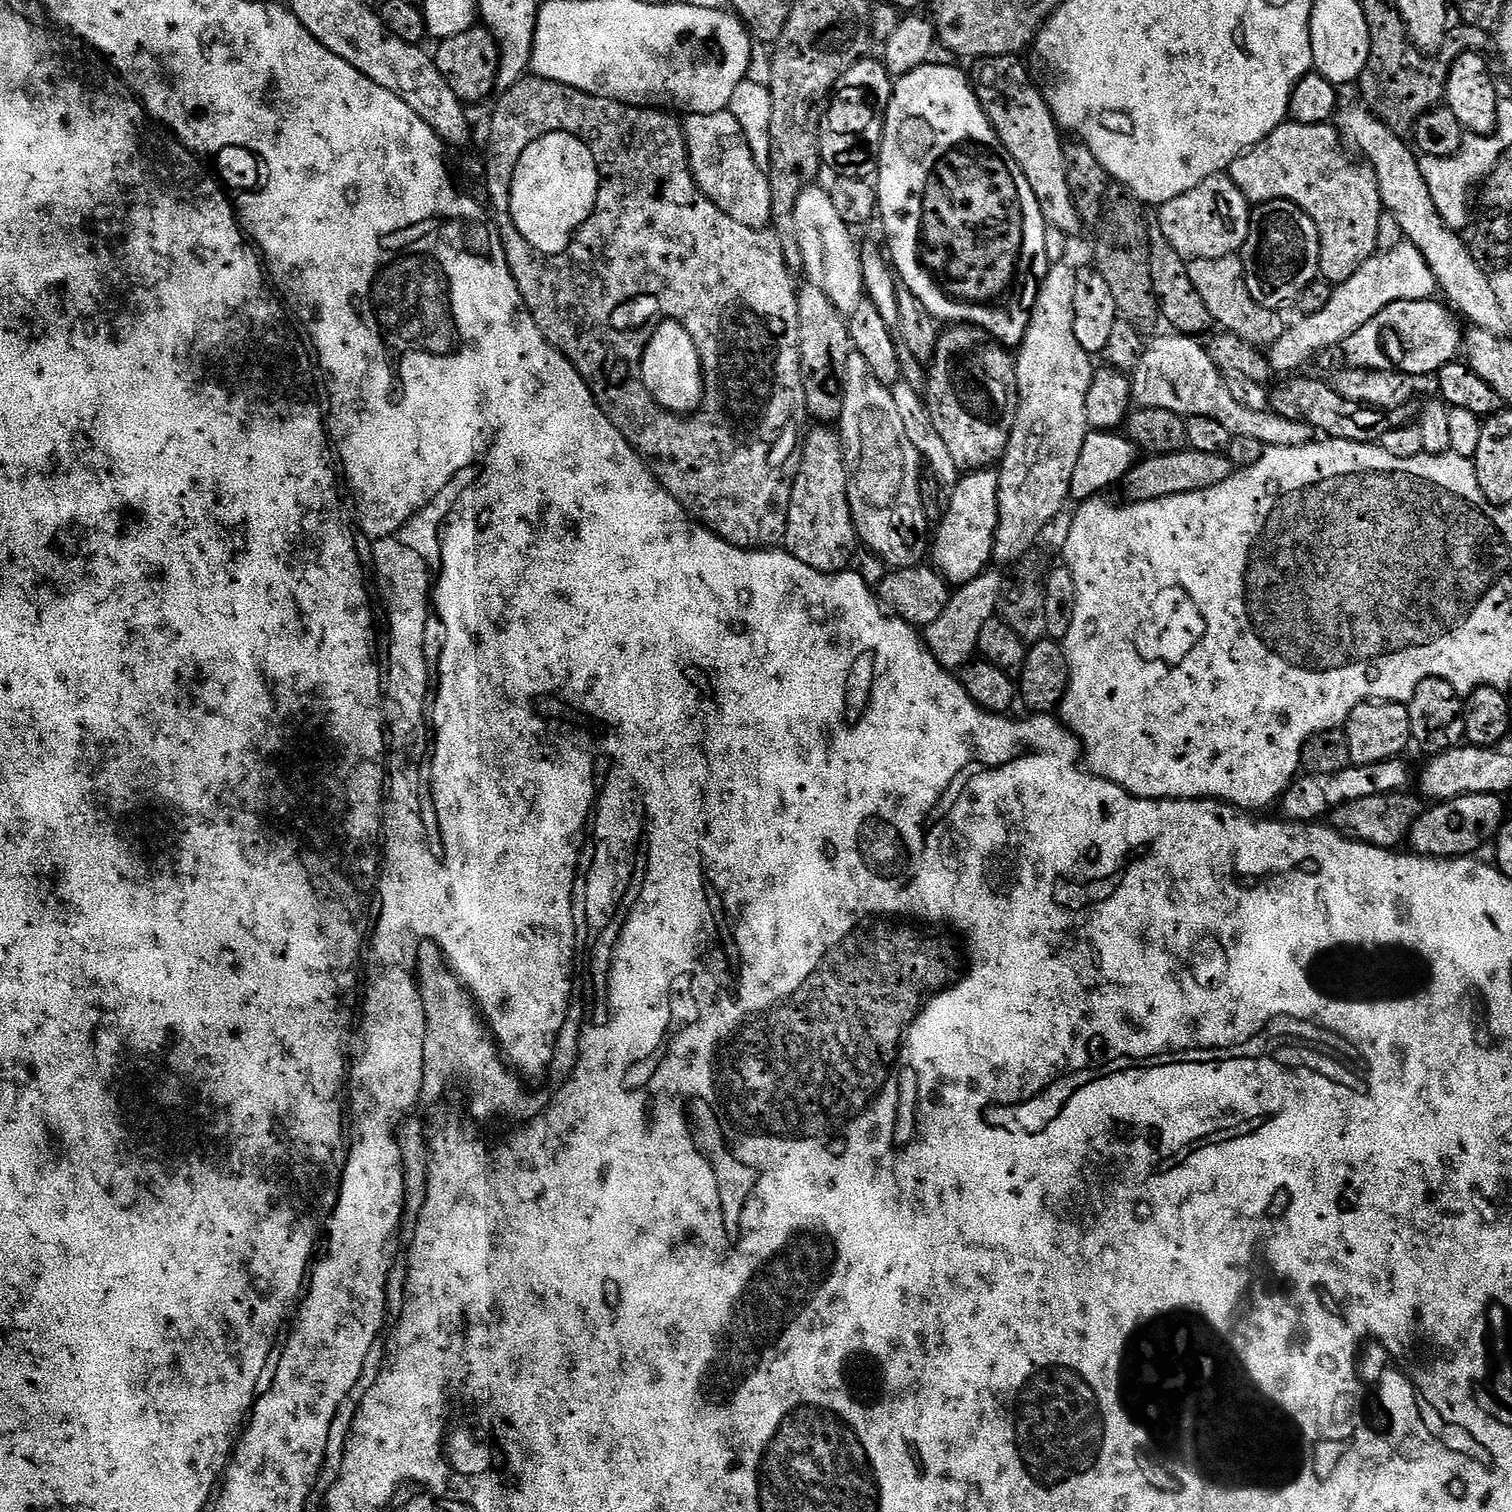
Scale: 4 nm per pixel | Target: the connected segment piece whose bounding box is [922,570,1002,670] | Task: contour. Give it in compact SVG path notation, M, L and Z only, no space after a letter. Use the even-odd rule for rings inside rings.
M988 570L976 580L959 585L949 595L942 614L938 614L936 621L923 629L923 643L941 668L959 670L977 655L978 634L982 634L982 626L986 626L986 622L997 615L996 600L1000 596L1001 583L1001 577L996 577L992 570Z

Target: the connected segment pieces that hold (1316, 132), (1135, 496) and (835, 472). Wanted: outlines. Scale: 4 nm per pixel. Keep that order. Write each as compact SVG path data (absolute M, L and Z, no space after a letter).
M1285 122L1273 130L1266 138L1262 138L1262 142L1258 142L1252 147L1249 152L1244 152L1240 157L1232 163L1230 175L1232 180L1238 186L1238 190L1248 199L1249 205L1259 206L1262 204L1270 204L1273 200L1288 200L1290 203L1296 205L1299 211L1306 213L1312 219L1312 226L1314 231L1320 235L1320 271L1321 277L1325 276L1329 280L1329 285L1335 286L1346 282L1357 270L1374 255L1377 255L1378 247L1376 248L1376 239L1380 236L1380 212L1382 213L1382 201L1380 199L1379 191L1372 190L1369 194L1368 200L1364 197L1364 188L1360 185L1360 176L1354 169L1348 165L1346 157L1340 153L1342 149L1342 137L1331 123L1326 124L1297 124L1295 122Z
M1193 450L1171 452L1165 456L1148 456L1141 459L1125 474L1122 489L1133 504L1142 504L1170 498L1174 494L1190 494L1194 490L1206 490L1210 486L1218 486L1218 482L1226 482L1234 469L1227 455L1216 453L1200 453Z
M816 426L803 441L798 467L787 497L788 528L783 543L798 562L815 572L839 574L849 567L852 551L858 548L852 507L847 496L847 468L843 462L839 435L831 427Z

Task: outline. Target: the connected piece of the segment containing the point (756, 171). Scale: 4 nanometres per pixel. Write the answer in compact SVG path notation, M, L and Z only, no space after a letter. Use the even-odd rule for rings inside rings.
M725 110L705 116L689 115L685 120L688 121L683 121L682 131L688 150L688 171L692 173L696 187L734 222L753 230L764 230L772 220L772 187L768 185L765 169L759 168L754 162L744 131L732 113Z

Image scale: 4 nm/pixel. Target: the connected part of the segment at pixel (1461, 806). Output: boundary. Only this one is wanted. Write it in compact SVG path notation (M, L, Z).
M1483 792L1473 796L1459 796L1447 802L1437 803L1432 809L1421 811L1412 824L1411 851L1425 858L1468 858L1491 841L1505 823L1504 804L1499 795Z

